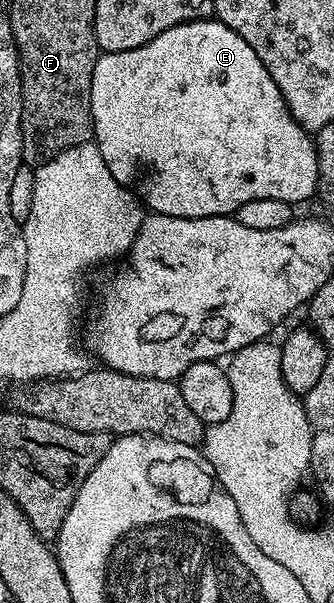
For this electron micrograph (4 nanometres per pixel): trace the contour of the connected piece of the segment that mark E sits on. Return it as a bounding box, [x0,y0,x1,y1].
[92,19,318,217]

